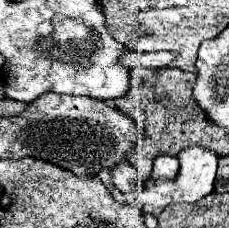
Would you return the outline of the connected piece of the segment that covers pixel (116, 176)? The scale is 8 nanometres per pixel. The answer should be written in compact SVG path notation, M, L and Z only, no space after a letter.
M127 159L121 161L121 165L115 165L115 167L111 169L111 177L113 177L115 187L117 187L121 193L135 193L135 191L137 191L139 173L137 173L137 169L135 169Z

